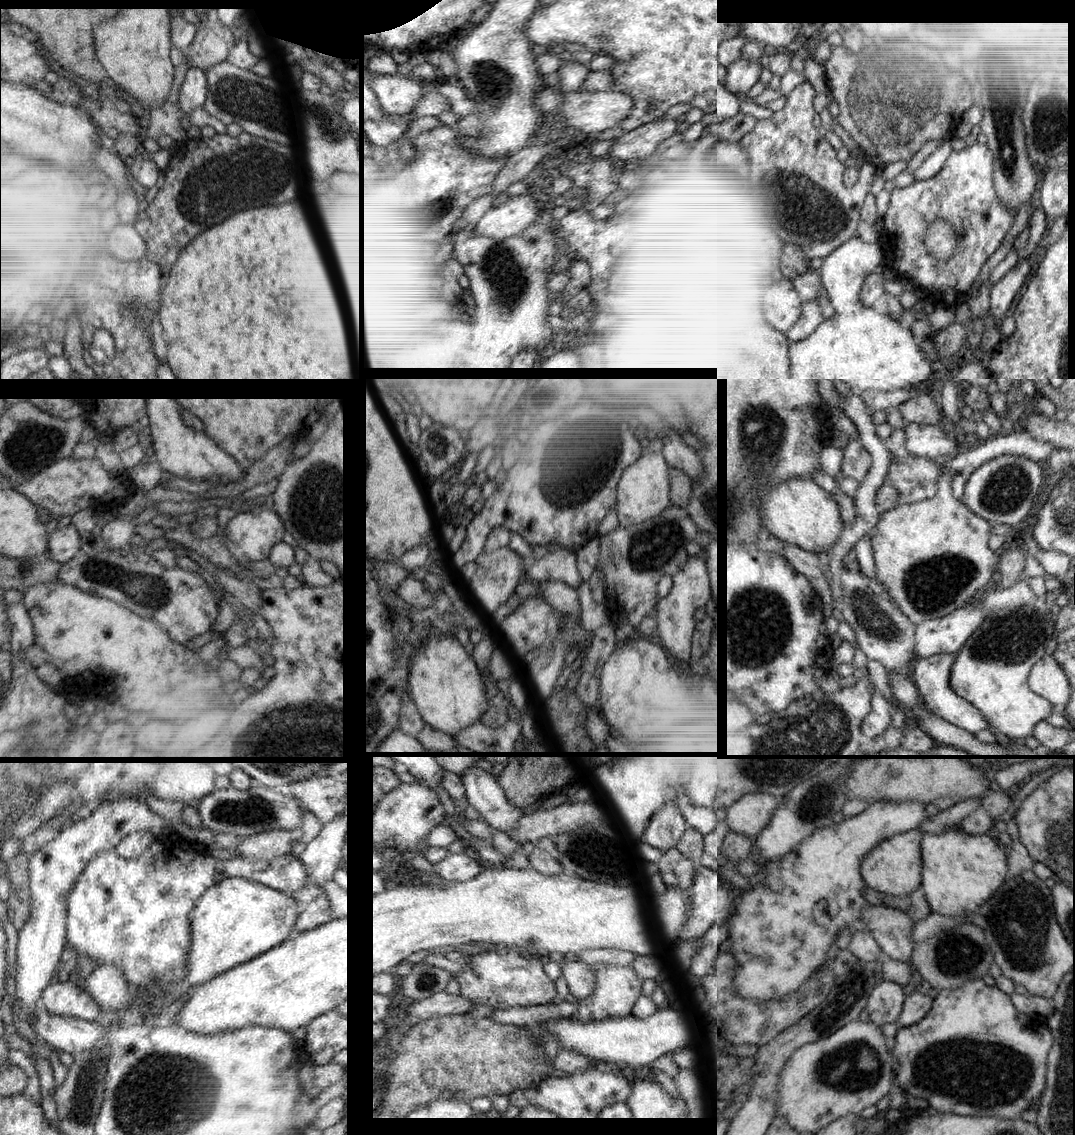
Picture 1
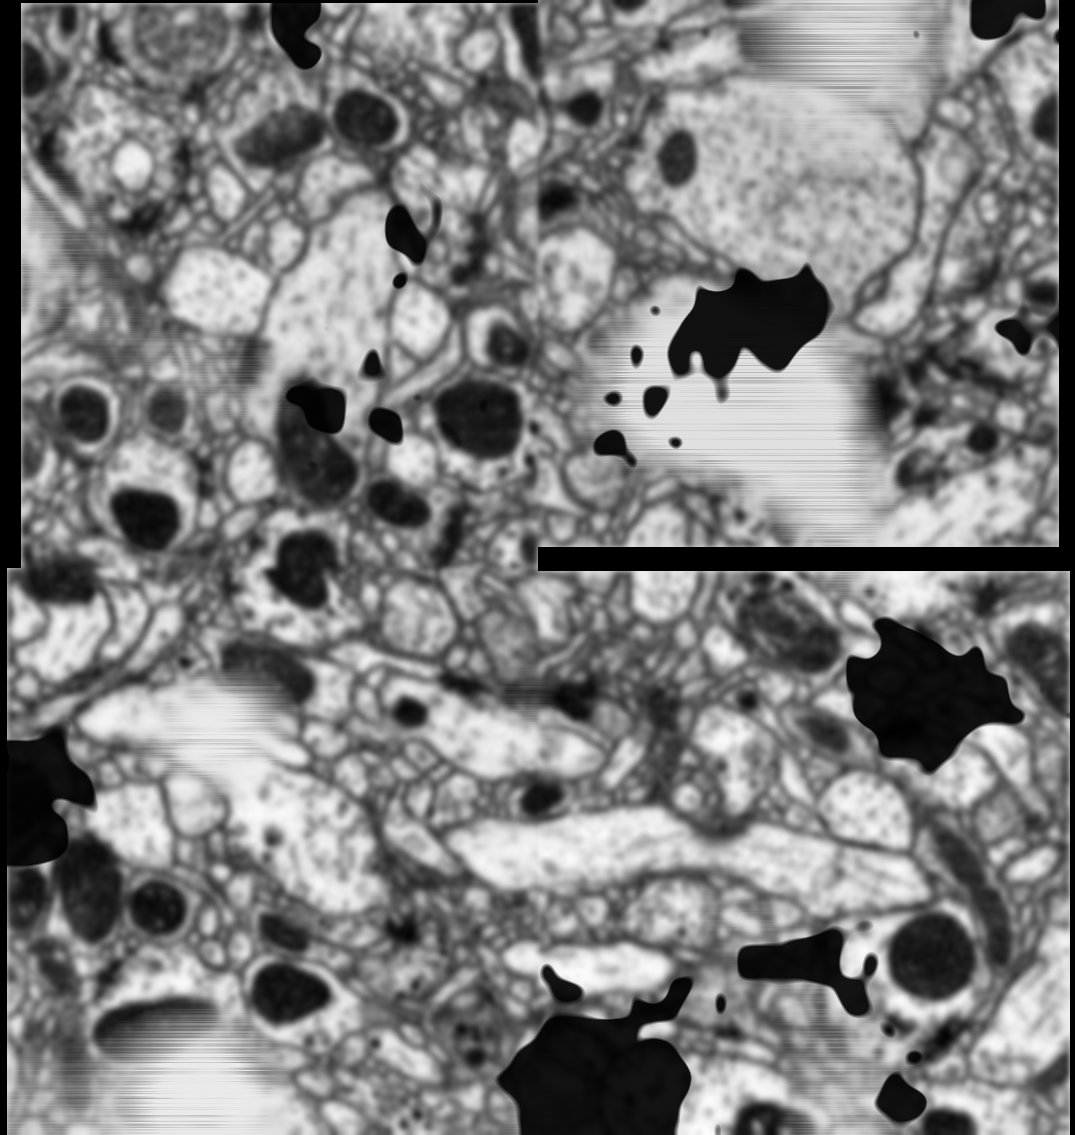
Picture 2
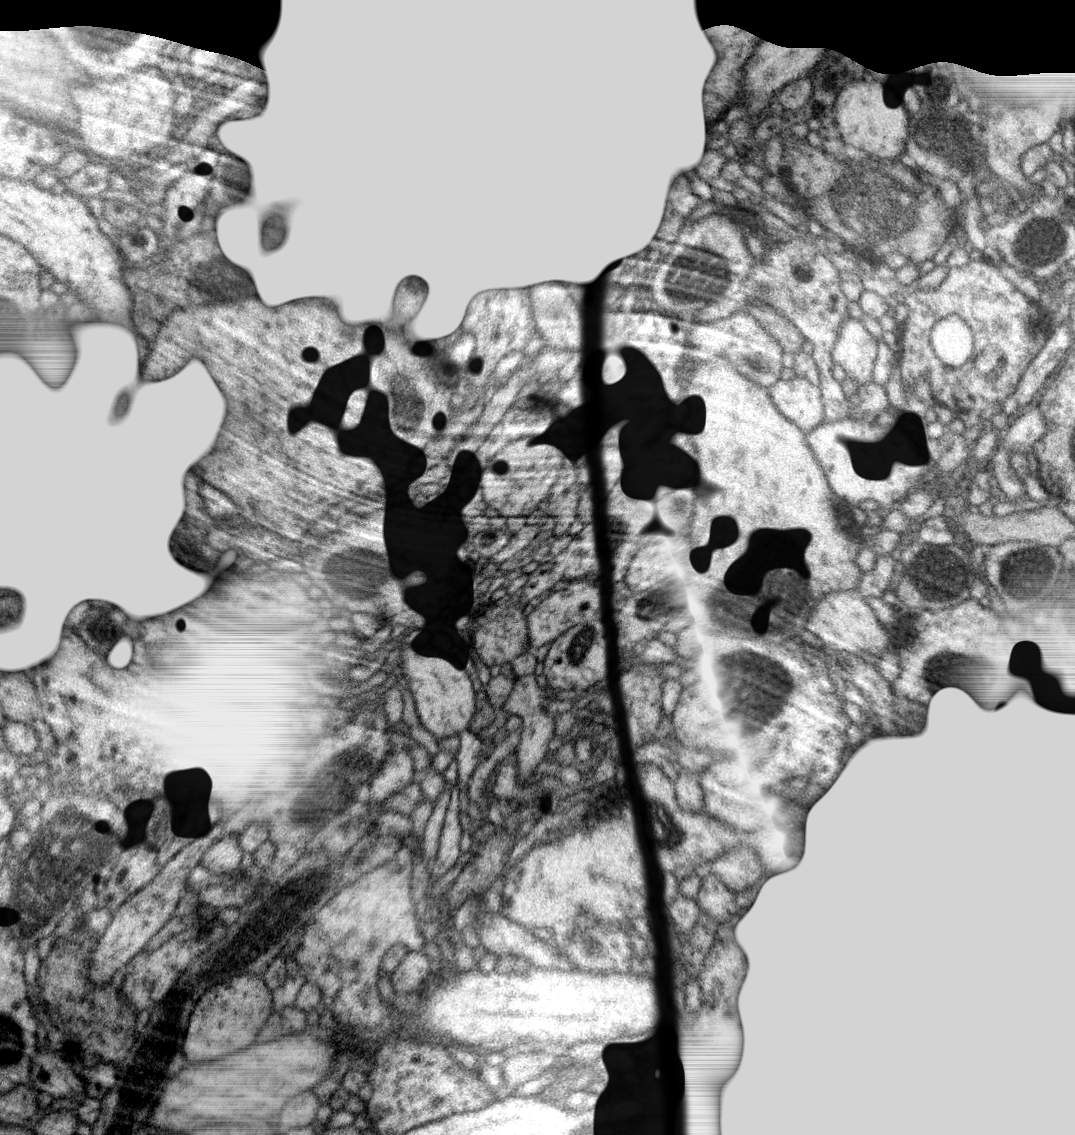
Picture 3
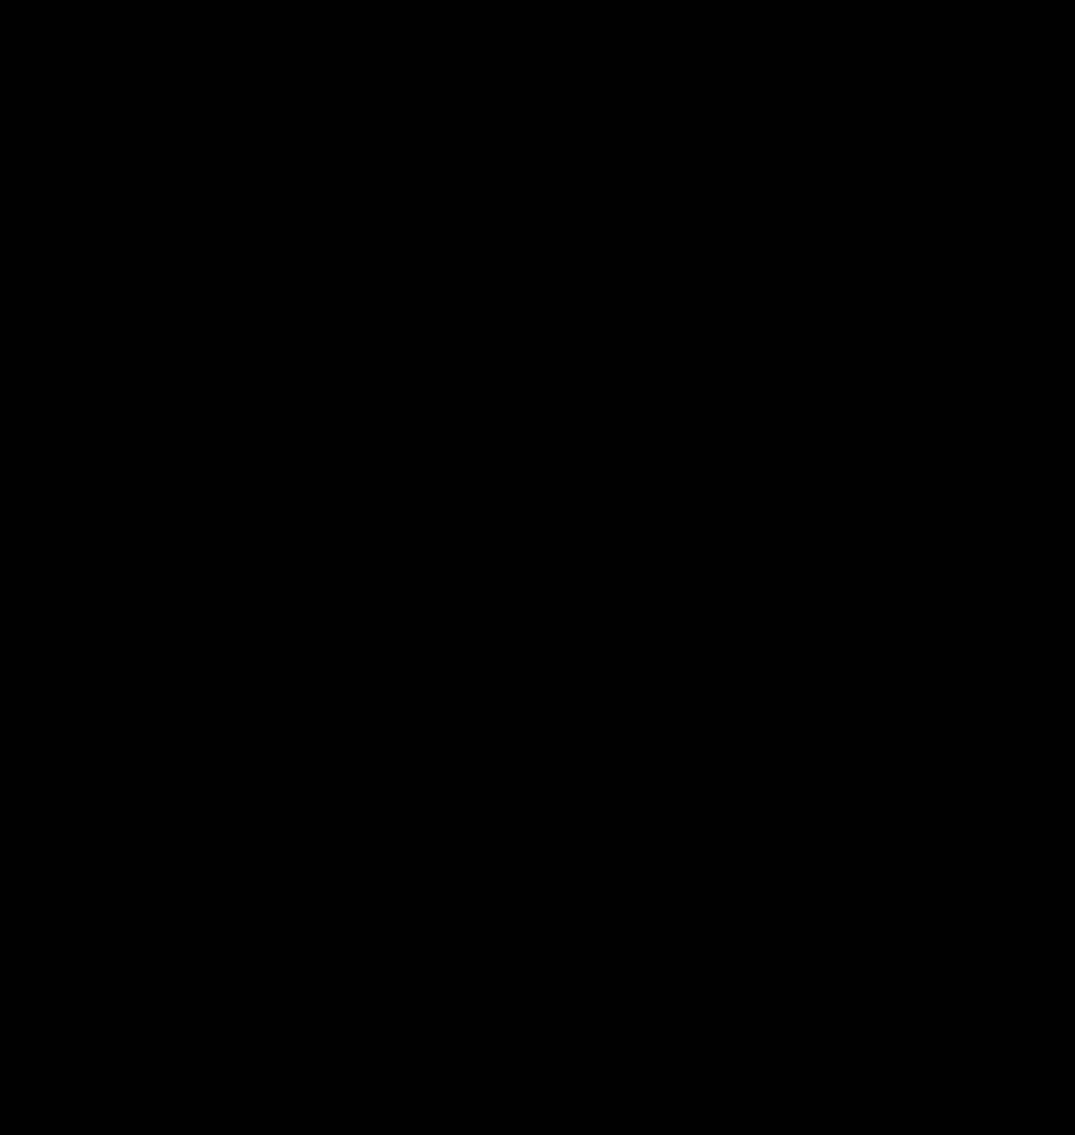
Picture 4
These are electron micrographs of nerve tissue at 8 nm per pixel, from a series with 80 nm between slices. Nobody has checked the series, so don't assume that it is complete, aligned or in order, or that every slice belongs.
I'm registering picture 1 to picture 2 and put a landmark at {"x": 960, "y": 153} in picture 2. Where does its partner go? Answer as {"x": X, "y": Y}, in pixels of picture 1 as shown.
{"x": 119, "y": 285}

